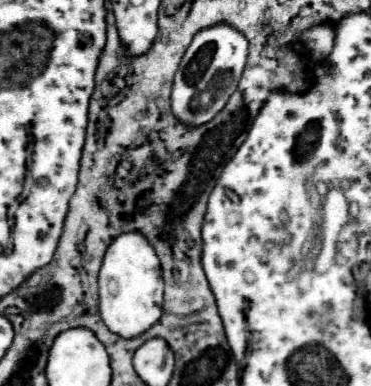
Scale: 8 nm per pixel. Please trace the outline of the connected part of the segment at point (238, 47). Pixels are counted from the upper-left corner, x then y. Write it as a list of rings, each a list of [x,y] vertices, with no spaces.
[[[227,21],[213,23],[197,31],[189,49],[183,55],[183,61],[173,81],[171,109],[175,117],[187,127],[197,127],[211,121],[235,93],[247,63],[247,53],[249,41],[239,29],[231,27]]]

